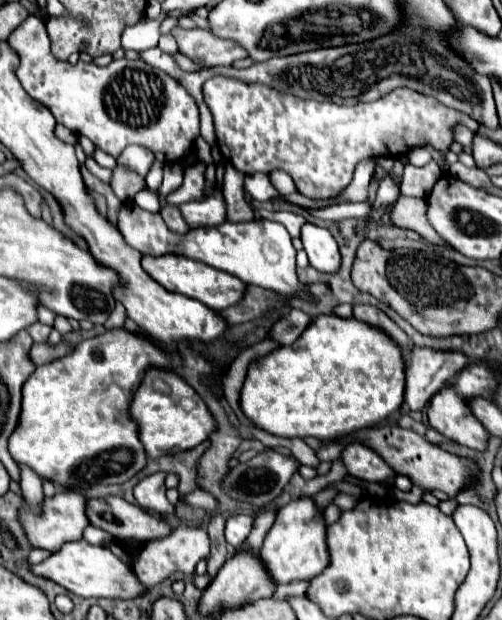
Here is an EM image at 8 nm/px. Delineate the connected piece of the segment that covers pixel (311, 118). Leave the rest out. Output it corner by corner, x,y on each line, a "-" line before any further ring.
215,75
203,85
203,97
215,119
217,145
223,157
227,157
245,175
271,173
275,169
283,169
295,181
297,191
309,199
331,199
341,195
353,179
353,169
357,161
365,157
399,155
409,151
415,145
423,145
425,141
429,141
439,151
447,153
449,145
453,143
455,123
463,123
471,131
477,131
479,127
479,123
473,117
457,109
445,107
443,103
435,101
435,97
423,95
409,87
397,87
373,103
339,107
333,103
319,103
319,101
299,99
295,95
279,93
277,89
271,89
261,83
243,83
239,79

